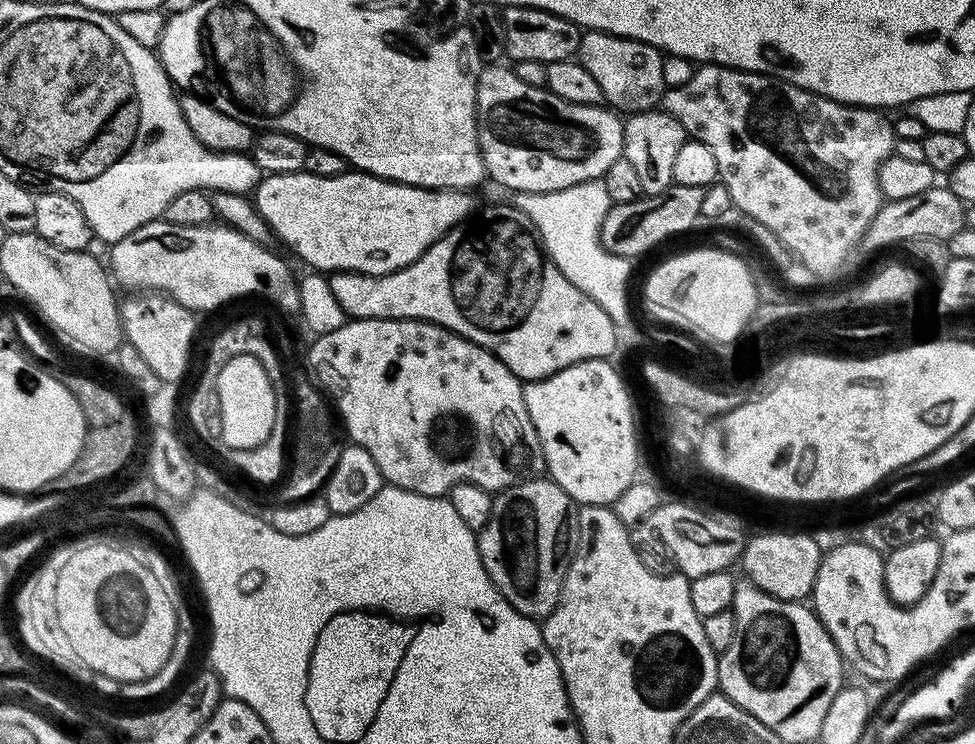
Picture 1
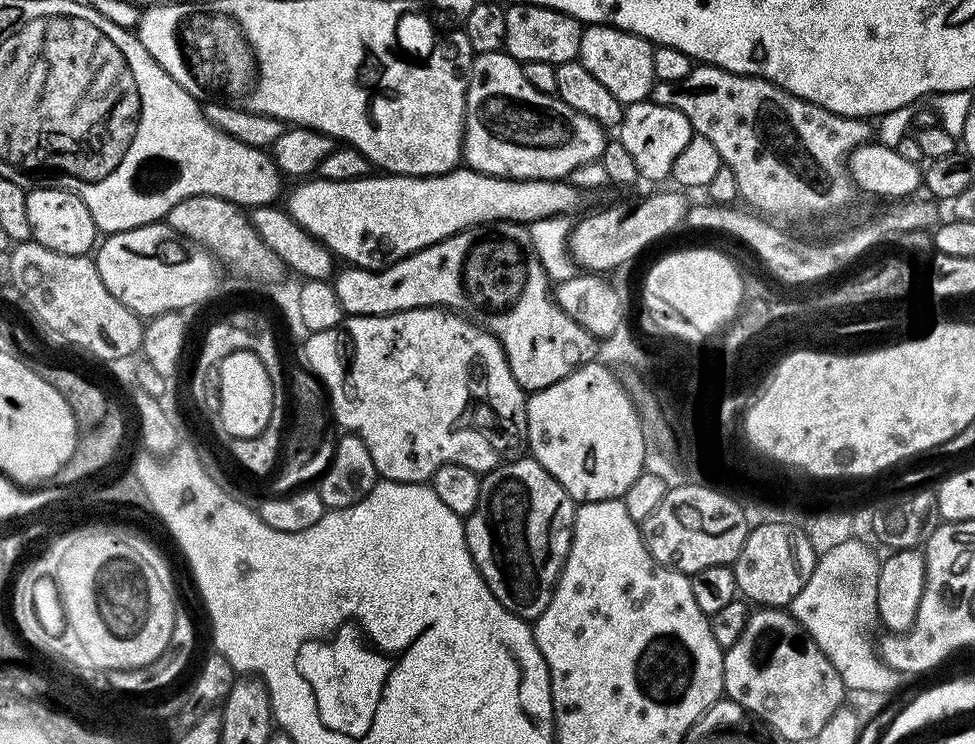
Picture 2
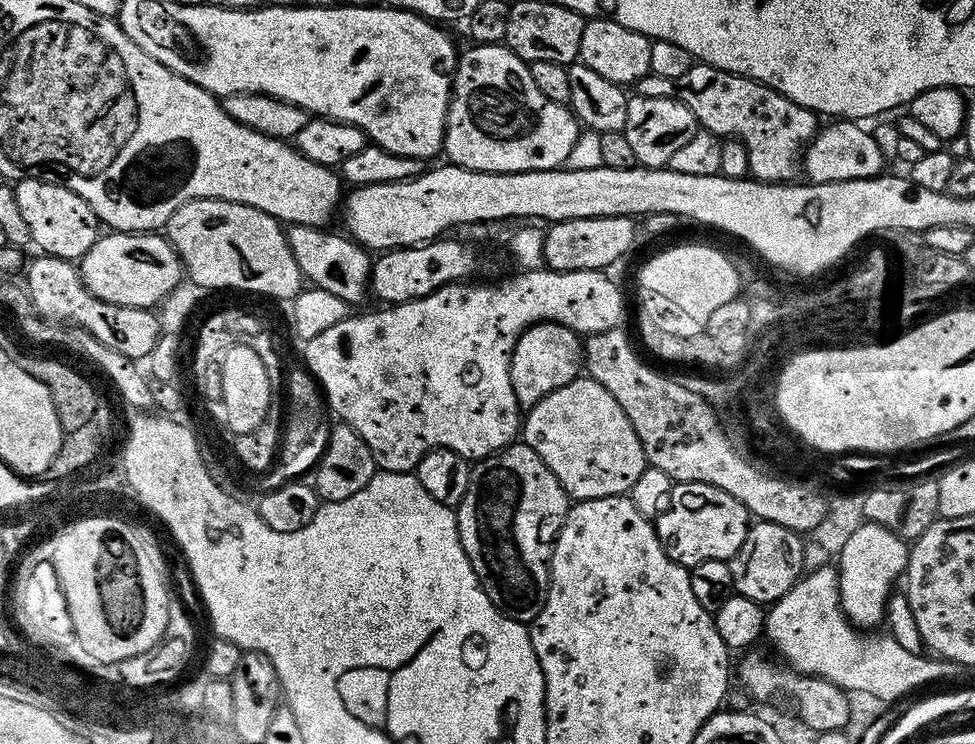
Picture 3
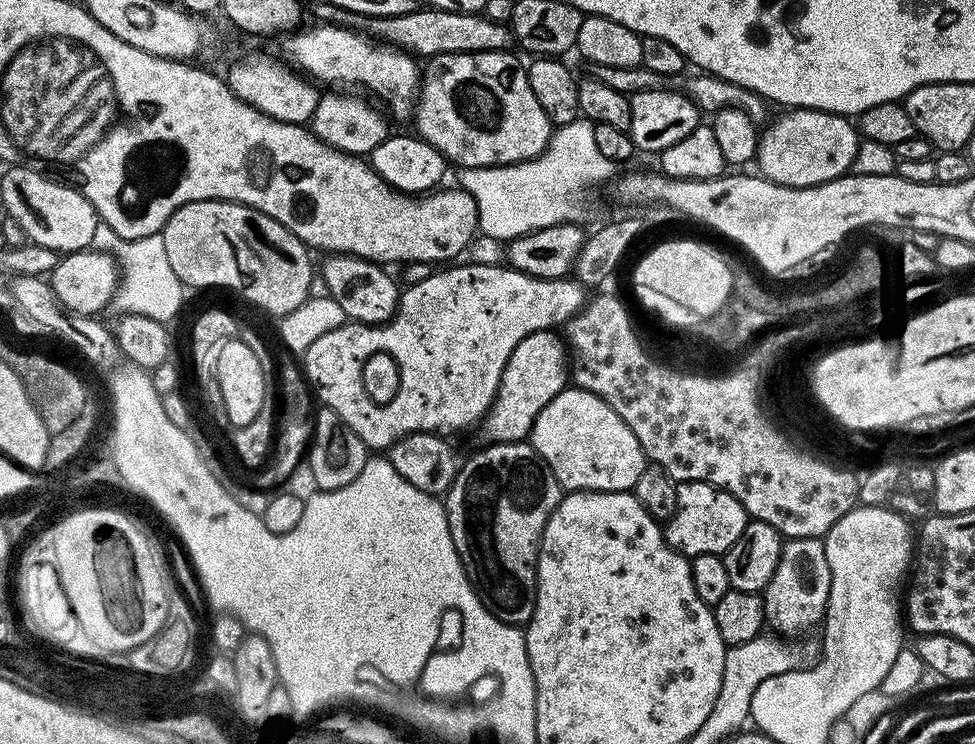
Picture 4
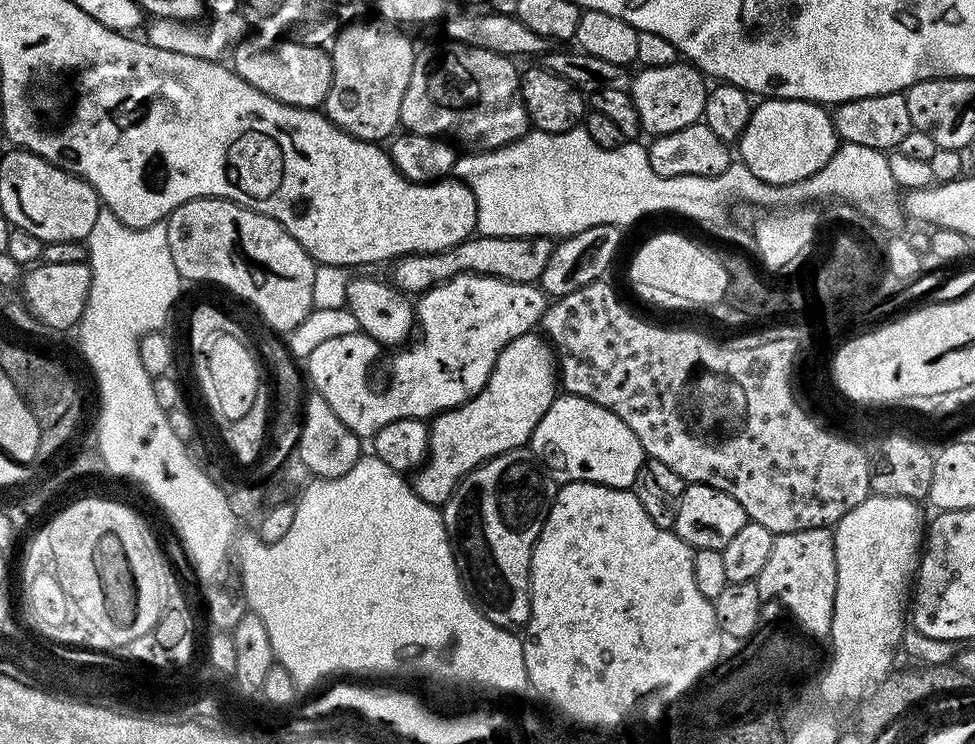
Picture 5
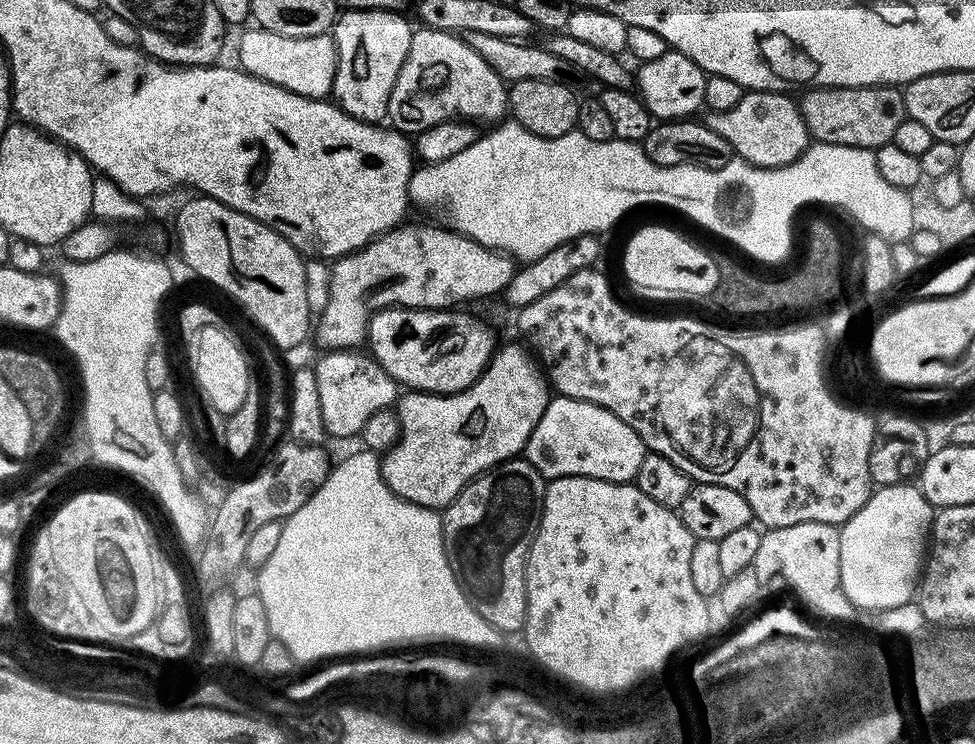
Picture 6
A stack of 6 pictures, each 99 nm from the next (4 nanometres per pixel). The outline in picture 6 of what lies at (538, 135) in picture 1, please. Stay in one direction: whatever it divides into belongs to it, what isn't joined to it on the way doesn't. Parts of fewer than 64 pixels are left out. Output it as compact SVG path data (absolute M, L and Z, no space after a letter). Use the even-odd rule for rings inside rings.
M417 27L410 38L410 54L398 70L398 82L390 90L387 119L395 131L405 134L424 132L443 120L500 122L508 112L506 82L459 35Z

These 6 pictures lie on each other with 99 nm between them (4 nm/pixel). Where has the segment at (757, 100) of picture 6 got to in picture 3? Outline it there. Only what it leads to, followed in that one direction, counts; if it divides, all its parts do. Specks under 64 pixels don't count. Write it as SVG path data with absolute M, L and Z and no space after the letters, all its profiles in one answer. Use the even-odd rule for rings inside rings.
M849 119L834 120L817 131L802 157L802 170L811 183L828 184L830 181L850 181L881 175L886 158L881 154L875 135Z

